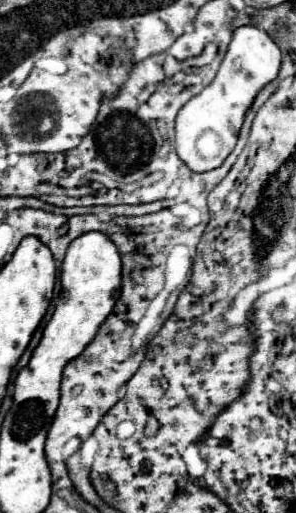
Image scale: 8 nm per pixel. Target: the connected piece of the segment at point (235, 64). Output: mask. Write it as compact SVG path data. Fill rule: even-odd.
M240 26L234 30L216 78L186 102L176 116L176 154L192 172L210 172L224 164L238 142L244 116L254 98L266 84L276 80L278 70L280 48L264 30L256 26Z

